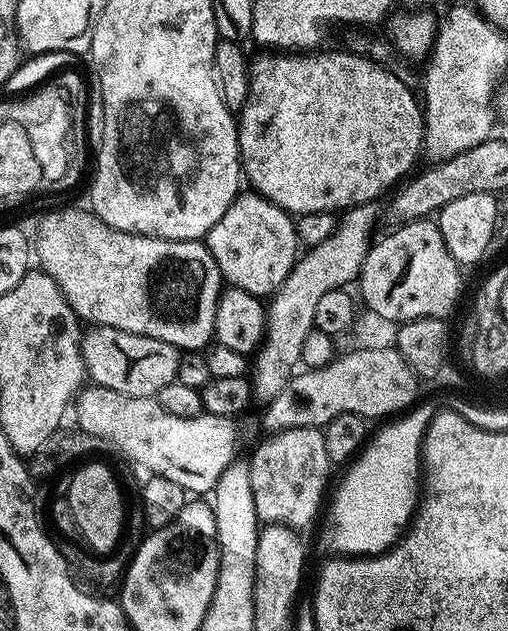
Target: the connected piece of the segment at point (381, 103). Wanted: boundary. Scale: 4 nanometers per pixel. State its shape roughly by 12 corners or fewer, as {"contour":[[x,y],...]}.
{"contour":[[348,49],[255,60],[255,190],[372,203],[422,155],[414,91]]}

